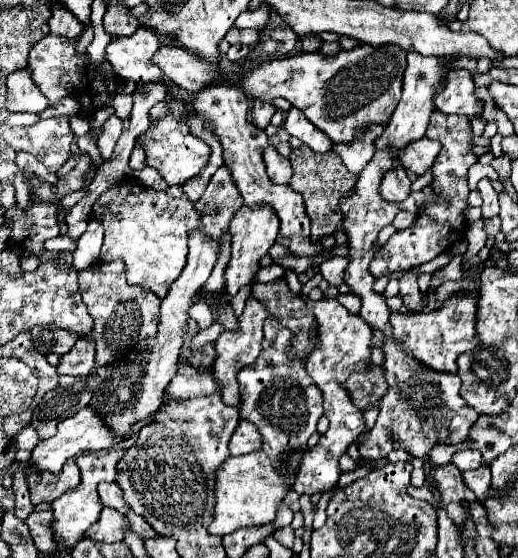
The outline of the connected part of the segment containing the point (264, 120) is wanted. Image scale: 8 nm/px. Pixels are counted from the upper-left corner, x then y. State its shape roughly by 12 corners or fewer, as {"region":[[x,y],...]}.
{"region":[[256,100],[254,124],[264,128],[270,124],[276,108]]}

